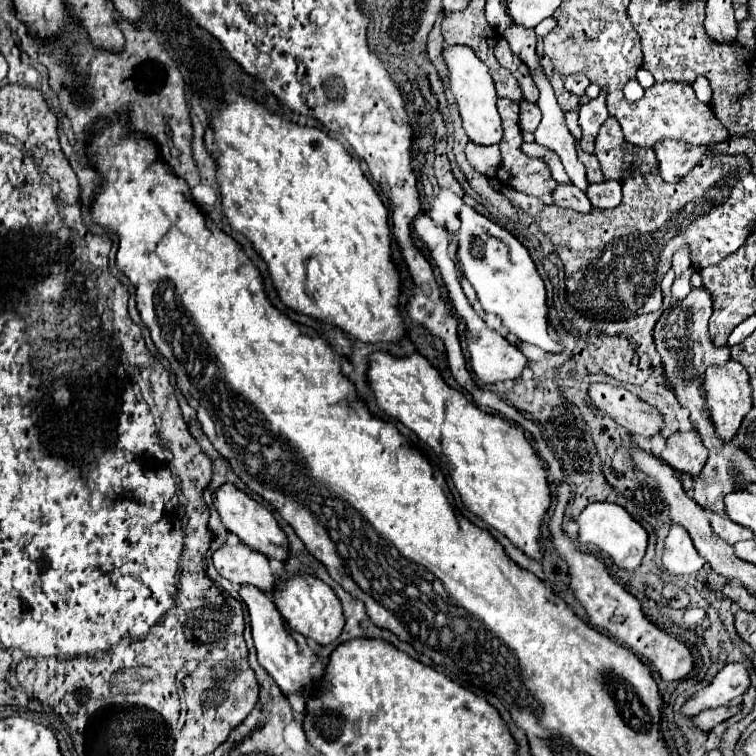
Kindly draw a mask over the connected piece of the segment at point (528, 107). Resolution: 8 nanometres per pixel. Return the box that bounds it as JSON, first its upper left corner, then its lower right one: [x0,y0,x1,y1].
[520,101,540,133]

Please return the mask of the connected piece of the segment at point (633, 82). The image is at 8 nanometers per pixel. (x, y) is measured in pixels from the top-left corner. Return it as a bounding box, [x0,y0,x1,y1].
[623,79,645,102]

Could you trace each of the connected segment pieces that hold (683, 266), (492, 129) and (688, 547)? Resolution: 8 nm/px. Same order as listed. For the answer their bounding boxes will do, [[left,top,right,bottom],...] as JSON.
[[672,249,690,277],[442,45,502,145],[662,525,704,575]]

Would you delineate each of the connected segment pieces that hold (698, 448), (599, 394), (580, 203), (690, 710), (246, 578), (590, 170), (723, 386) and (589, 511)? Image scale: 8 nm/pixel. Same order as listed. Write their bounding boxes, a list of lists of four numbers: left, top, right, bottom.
[[660,429,708,477],[590,383,664,437],[552,183,592,213],[680,663,750,717],[212,541,276,591],[578,149,598,183],[704,361,752,443],[578,503,648,569]]

